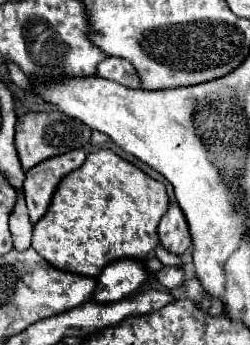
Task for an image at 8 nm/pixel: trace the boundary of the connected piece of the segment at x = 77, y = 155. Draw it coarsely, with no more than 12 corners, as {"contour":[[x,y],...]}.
{"contour":[[77,148],[37,164],[23,184],[31,222],[45,214],[61,178],[85,162]]}

